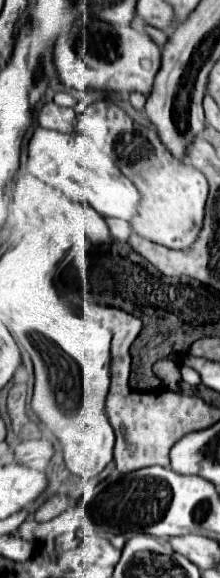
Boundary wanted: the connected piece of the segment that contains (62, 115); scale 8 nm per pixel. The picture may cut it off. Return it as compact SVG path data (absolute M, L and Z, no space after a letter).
M47 102L39 112L39 124L49 130L57 132L75 132L75 110L73 108L61 108L55 102Z

